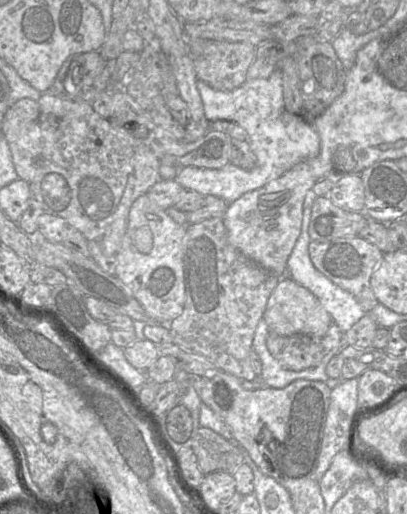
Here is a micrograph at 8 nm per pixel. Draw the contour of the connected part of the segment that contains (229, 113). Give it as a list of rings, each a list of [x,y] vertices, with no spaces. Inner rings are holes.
[[[279,69],[269,78],[247,80],[232,91],[216,90],[202,80],[198,80],[197,87],[209,122],[226,120],[245,129],[247,142],[256,155],[257,165],[251,170],[243,170],[230,163],[219,169],[182,166],[175,180],[186,190],[196,191],[202,196],[220,197],[229,205],[243,194],[282,176],[297,163],[319,154],[320,139],[311,121],[289,113],[285,108],[282,73]]]

